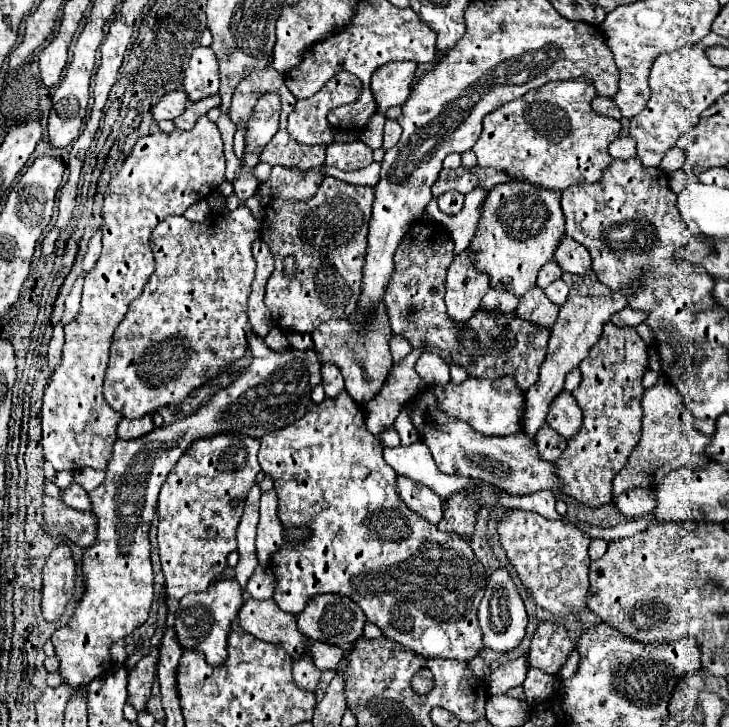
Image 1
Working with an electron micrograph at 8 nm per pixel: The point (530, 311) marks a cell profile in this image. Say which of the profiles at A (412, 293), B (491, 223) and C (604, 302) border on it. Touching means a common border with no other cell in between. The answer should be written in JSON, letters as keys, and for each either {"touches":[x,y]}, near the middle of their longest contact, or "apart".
{"A":{"touches":[531,320]},"B":{"touches":[526,290]},"C":{"touches":[557,316]}}

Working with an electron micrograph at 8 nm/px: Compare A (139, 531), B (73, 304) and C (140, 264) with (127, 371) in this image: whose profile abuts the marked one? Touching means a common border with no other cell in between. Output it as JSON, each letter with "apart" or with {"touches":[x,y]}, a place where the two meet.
{"A":{"touches":[246,337]},"B":"apart","C":{"touches":[127,312]}}

